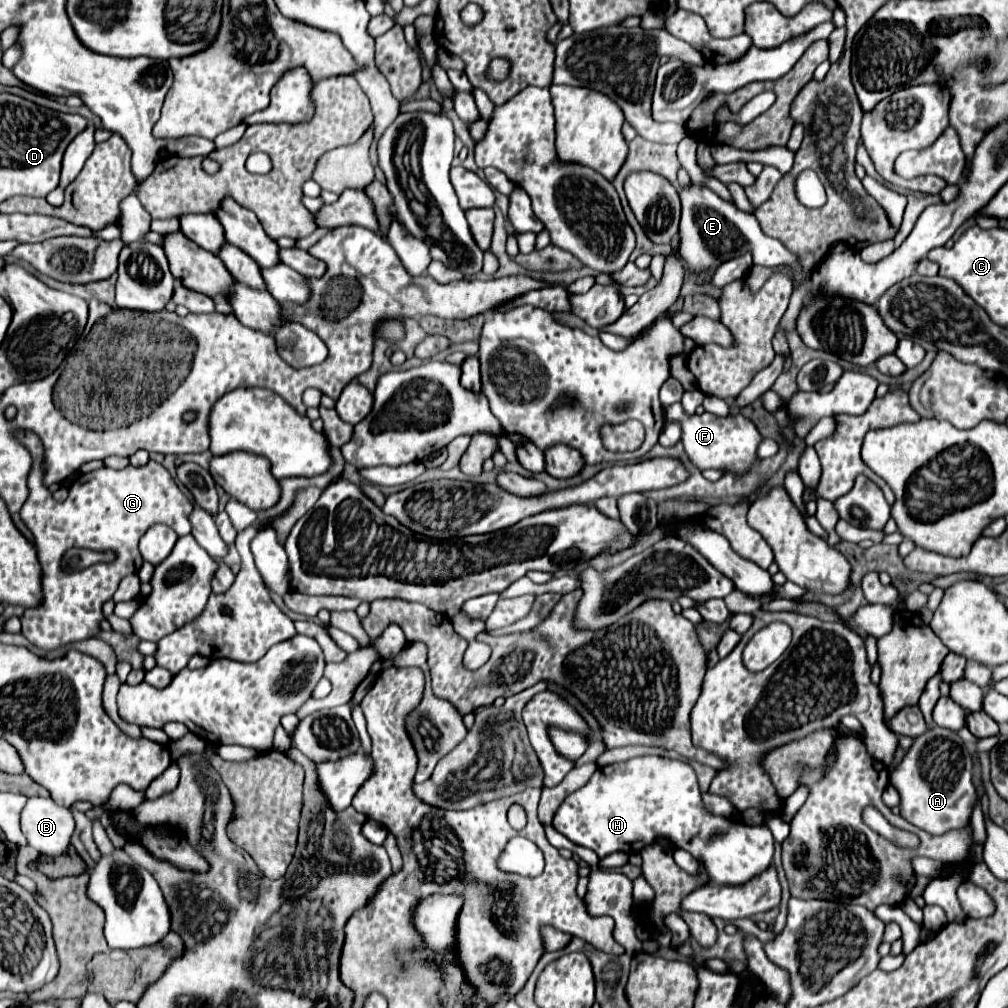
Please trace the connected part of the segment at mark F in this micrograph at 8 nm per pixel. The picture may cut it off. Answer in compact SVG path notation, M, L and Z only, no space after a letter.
M672 404L666 408L666 420L678 420L682 424L682 444L690 458L690 462L698 470L722 470L726 474L734 474L742 478L748 474L748 470L760 462L758 458L758 446L764 440L758 432L756 424L746 418L744 414L730 414L730 416L714 416L710 412L704 412L702 416L686 416L680 404Z

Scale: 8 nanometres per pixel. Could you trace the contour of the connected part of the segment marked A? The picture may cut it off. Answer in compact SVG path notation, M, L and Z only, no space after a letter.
M932 726L914 738L900 766L890 774L890 782L902 798L902 818L920 830L944 834L946 830L962 828L970 822L972 804L976 802L976 788L972 784L972 758L962 738L958 738L954 730Z

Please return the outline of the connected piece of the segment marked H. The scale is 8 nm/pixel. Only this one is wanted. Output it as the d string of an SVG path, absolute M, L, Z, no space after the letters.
M642 756L642 758L632 758L628 762L598 768L580 790L572 792L560 804L554 816L554 828L574 844L594 850L598 858L604 858L612 852L636 854L644 846L652 844L656 836L666 836L674 840L678 848L688 850L694 858L702 858L712 884L722 884L722 886L740 886L750 882L754 874L762 874L762 870L766 870L766 866L772 864L772 854L774 854L774 838L766 826L734 824L728 818L708 814L708 810L702 806L692 766L680 760L668 760L660 756Z

